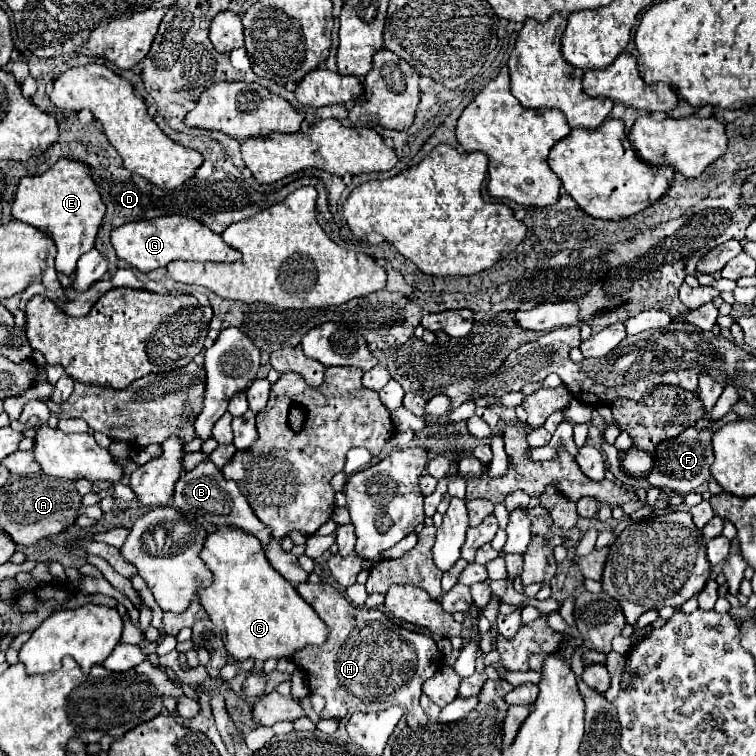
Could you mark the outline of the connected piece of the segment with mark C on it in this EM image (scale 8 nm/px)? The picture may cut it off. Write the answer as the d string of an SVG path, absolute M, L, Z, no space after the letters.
M217 528L207 536L201 560L209 566L215 580L199 592L201 604L211 622L221 630L227 652L235 660L265 662L269 658L293 658L305 646L319 646L329 630L317 612L299 596L271 564L265 560L261 542L239 528Z

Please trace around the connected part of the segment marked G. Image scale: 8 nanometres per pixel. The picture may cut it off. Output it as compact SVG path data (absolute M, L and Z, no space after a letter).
M161 216L153 220L127 222L111 232L111 244L117 256L141 272L167 266L173 260L195 260L195 262L233 262L241 258L241 252L225 244L225 240L211 228L189 216Z

